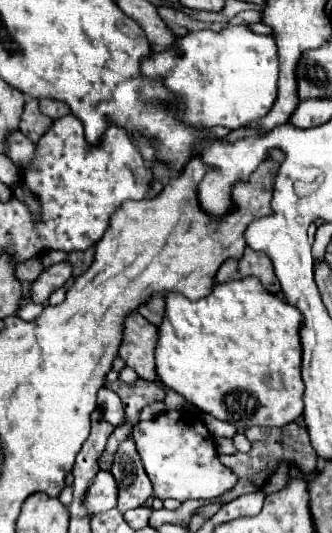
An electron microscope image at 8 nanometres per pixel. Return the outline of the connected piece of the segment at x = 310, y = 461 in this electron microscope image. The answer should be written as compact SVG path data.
M290 422L282 428L252 428L252 450L248 454L232 454L232 456L220 456L220 460L234 470L234 474L238 474L238 482L232 490L228 490L226 494L218 496L218 502L230 502L242 494L248 492L256 492L262 488L262 484L272 476L276 464L280 460L286 462L294 462L300 466L302 474L310 474L316 468L316 454L314 448L310 446L310 438L306 428L300 428L296 422Z

